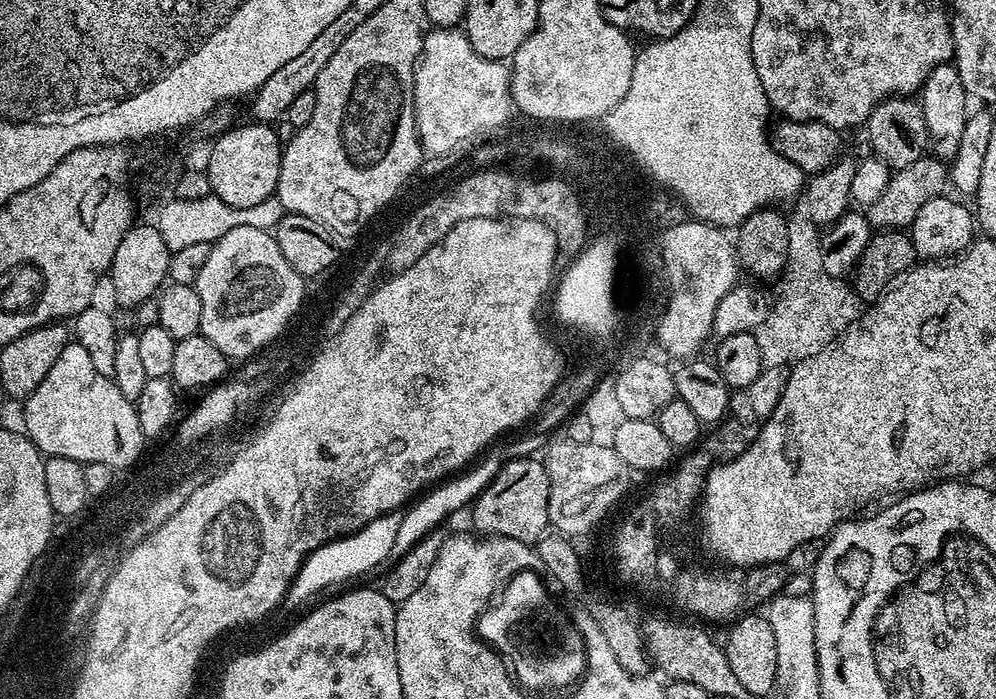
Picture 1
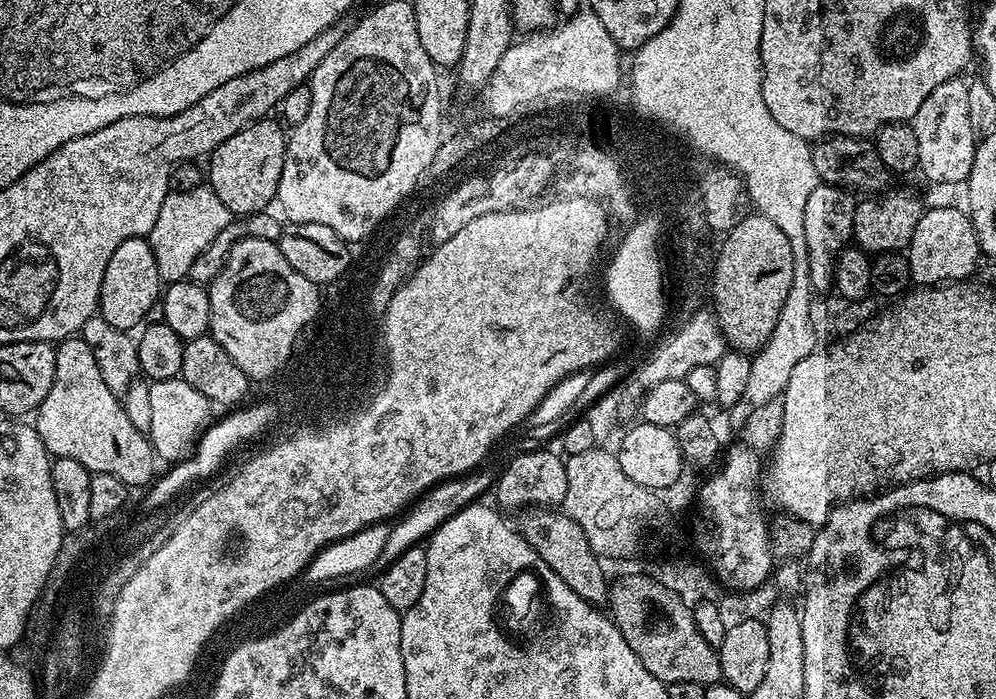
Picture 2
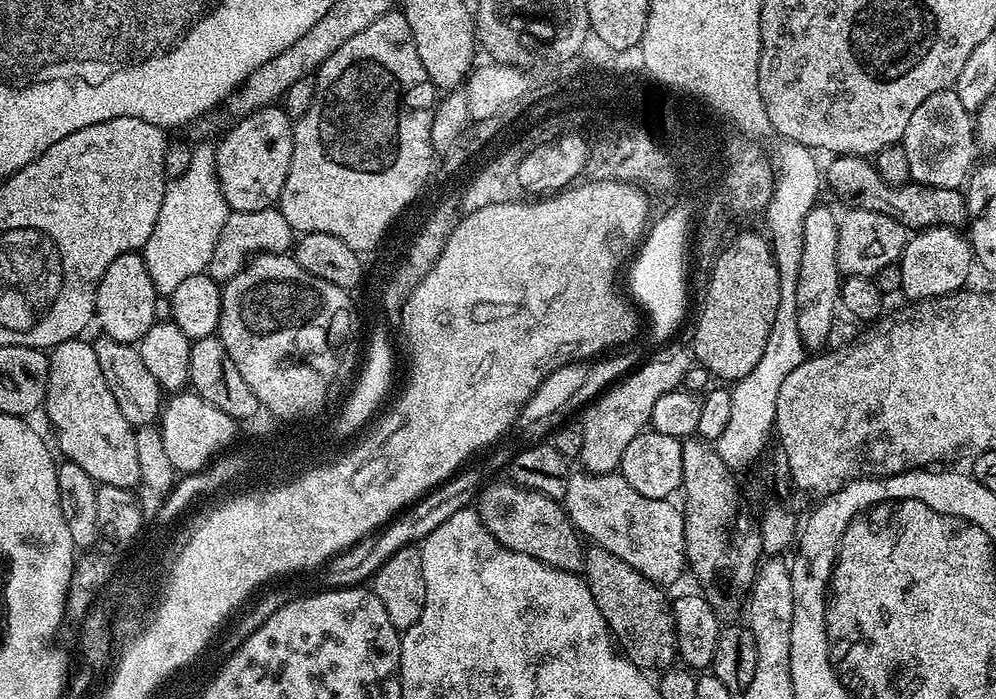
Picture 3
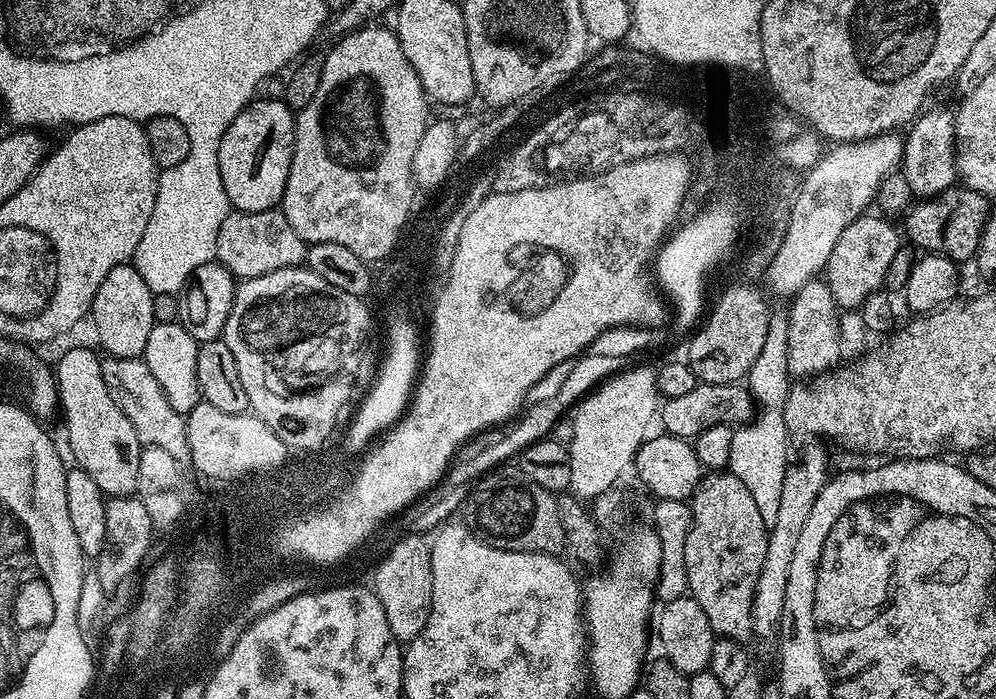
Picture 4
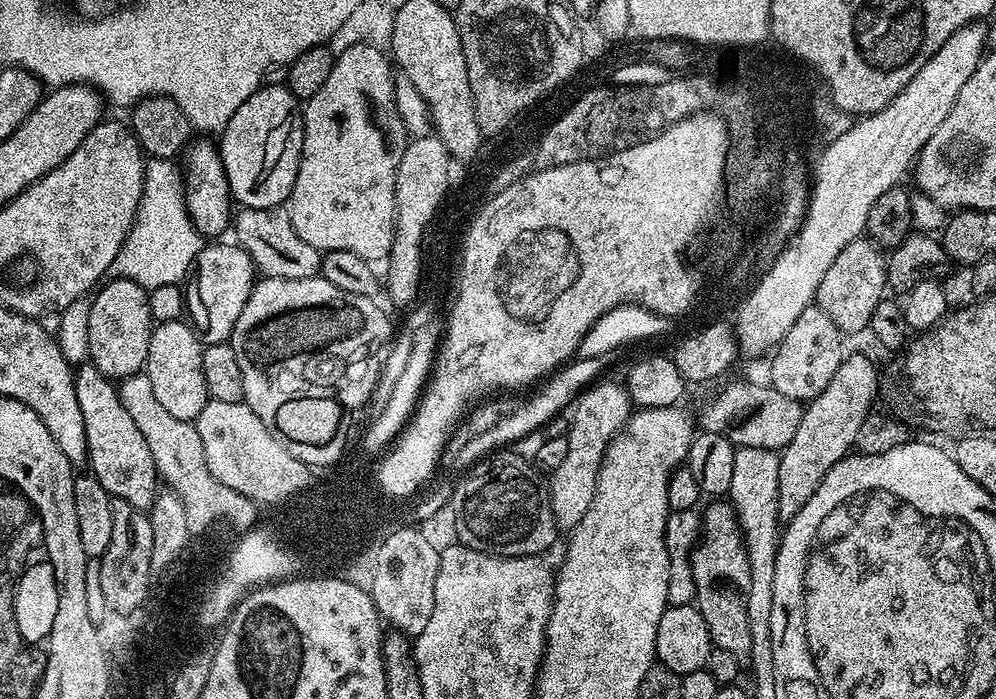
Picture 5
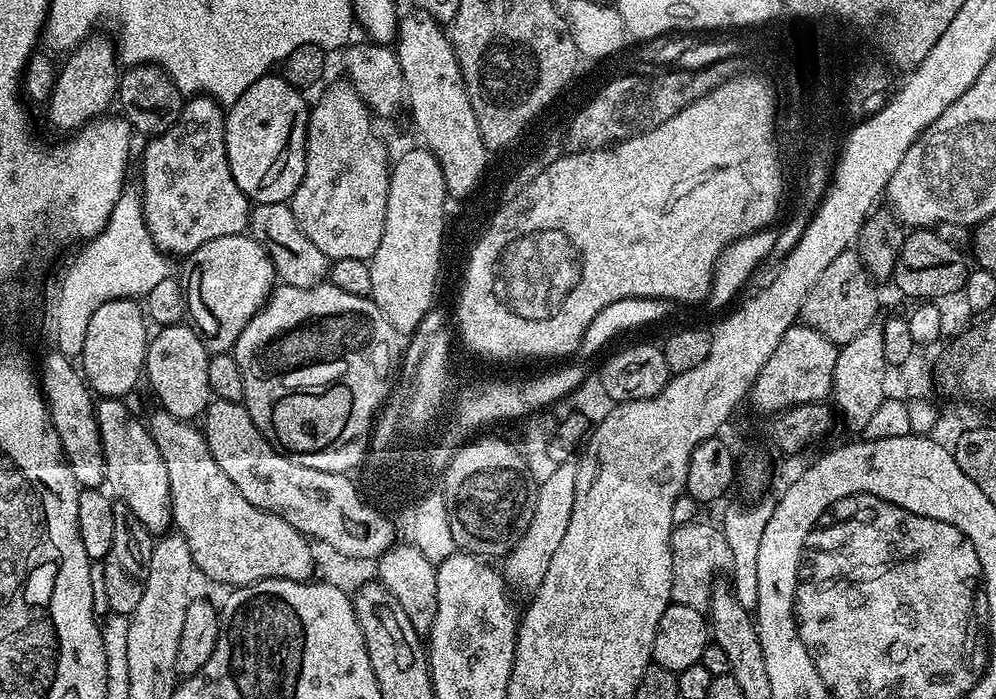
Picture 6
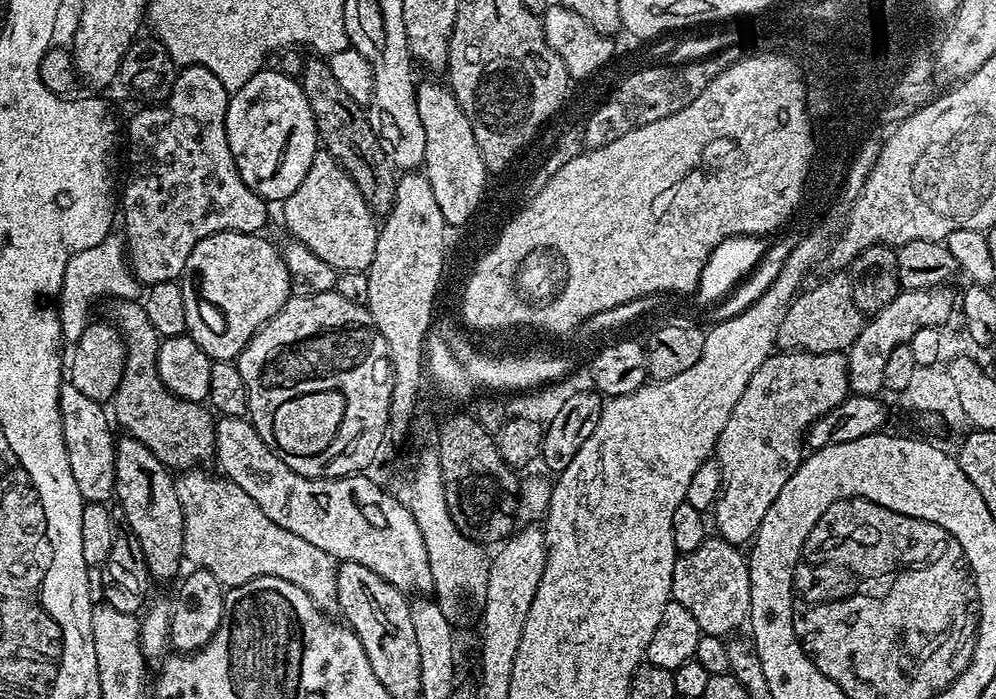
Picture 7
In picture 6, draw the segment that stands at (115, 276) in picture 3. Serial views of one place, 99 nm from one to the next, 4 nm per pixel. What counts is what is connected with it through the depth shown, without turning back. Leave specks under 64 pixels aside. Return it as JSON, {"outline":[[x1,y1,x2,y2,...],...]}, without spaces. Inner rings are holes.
{"outline":[[135,299,108,301,91,315,78,367,93,393,100,398,124,398,145,375,144,363,150,339,149,321]]}

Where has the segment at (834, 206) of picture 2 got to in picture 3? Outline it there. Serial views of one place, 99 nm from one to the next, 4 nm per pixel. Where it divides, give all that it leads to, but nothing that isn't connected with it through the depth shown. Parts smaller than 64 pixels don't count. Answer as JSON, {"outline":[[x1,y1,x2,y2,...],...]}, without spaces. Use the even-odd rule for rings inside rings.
{"outline":[[824,202,817,203,804,219,802,262,798,270,797,318,801,340,805,349,808,350,823,349,831,341,832,325,835,323,838,309,841,307,842,273,838,266,839,225,837,213,832,213,824,205]]}

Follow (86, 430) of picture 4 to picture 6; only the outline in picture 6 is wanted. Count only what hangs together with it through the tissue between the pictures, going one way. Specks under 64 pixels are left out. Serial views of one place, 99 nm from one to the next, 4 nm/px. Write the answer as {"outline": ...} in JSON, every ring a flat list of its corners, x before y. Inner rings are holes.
{"outline":[[100,398,95,401,98,434,102,438,102,450,106,458,105,481,116,500,126,502,142,522,147,532,164,534,173,527,170,478,166,478,166,462,158,454,154,438,150,438,147,423,139,420,120,398],[112,484,112,488,111,488]]}

